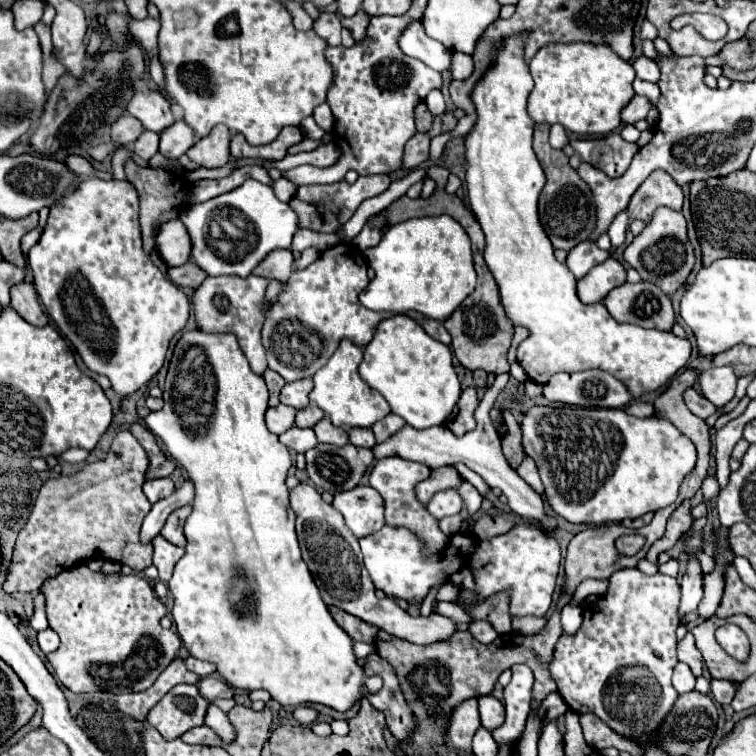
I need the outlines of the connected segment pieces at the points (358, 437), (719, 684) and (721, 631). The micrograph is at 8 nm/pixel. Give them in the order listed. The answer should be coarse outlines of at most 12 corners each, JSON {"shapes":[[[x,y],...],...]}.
{"shapes":[[[350,428],[348,436],[354,446],[372,448],[374,432],[370,428]],[[712,680],[712,696],[718,704],[730,704],[734,686],[728,680]],[[734,624],[720,626],[716,640],[736,660],[748,657],[746,634]]]}

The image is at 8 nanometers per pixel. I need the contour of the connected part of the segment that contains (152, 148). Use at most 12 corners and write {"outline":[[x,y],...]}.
{"outline":[[144,130],[134,152],[148,160],[158,152],[158,134]]}

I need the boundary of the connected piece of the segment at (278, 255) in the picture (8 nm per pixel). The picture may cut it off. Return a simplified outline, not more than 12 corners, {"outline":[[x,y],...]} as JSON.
{"outline":[[274,250],[254,274],[286,282],[292,274],[292,252]]}

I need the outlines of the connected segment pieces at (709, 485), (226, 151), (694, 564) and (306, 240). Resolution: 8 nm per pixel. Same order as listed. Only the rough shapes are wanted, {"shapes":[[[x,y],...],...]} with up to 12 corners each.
{"shapes":[[[716,476],[702,482],[704,500],[714,500],[720,492]],[[224,124],[198,140],[186,156],[204,168],[230,158],[230,130]],[[690,556],[680,582],[678,616],[696,612],[702,600],[702,568]],[[298,230],[292,250],[304,252],[338,244],[334,234],[322,234],[316,230]]]}

